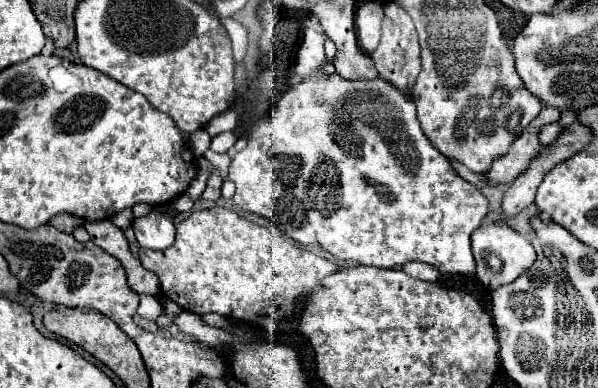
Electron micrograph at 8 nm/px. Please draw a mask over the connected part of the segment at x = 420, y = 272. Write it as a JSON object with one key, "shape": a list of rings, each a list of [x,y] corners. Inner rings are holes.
{"shape":[[[409,261],[403,265],[403,271],[415,279],[421,279],[421,281],[437,281],[439,279],[439,273],[427,265],[427,263],[421,263],[421,261]]]}

